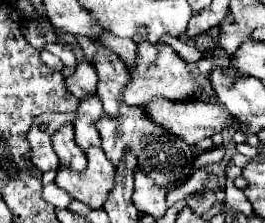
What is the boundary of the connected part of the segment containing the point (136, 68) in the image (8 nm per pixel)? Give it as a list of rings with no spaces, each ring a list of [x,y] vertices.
[[[139,27],[139,35],[143,35],[143,39],[139,39],[135,63],[129,67],[129,83],[123,91],[123,101],[129,105],[143,105],[151,97],[167,97],[171,101],[179,101],[185,95],[195,93],[199,83],[189,71],[189,65],[169,45],[161,41],[149,43],[147,31],[143,31],[143,27]]]

